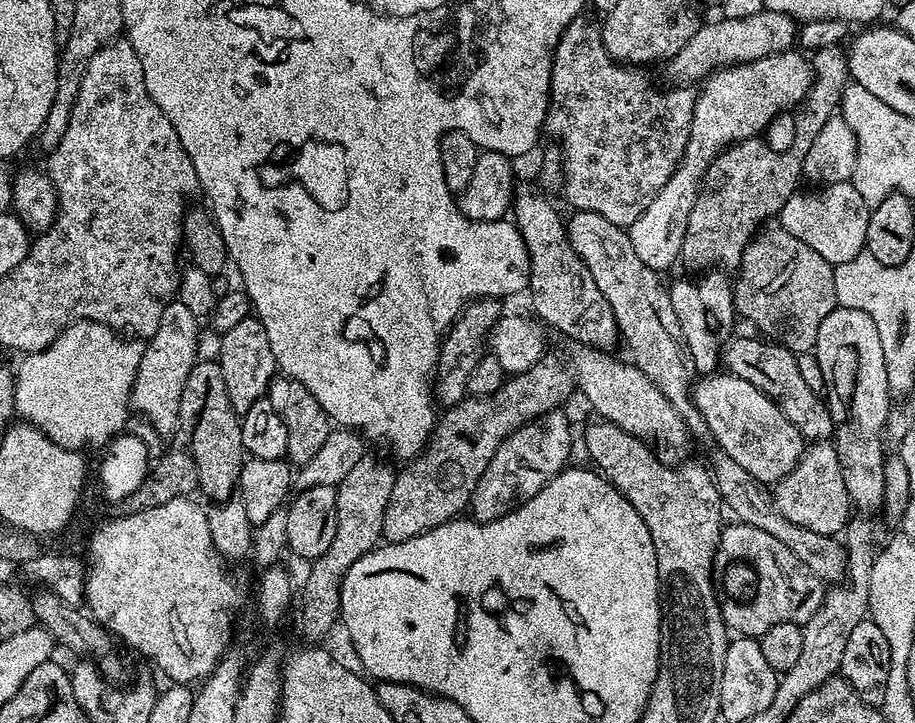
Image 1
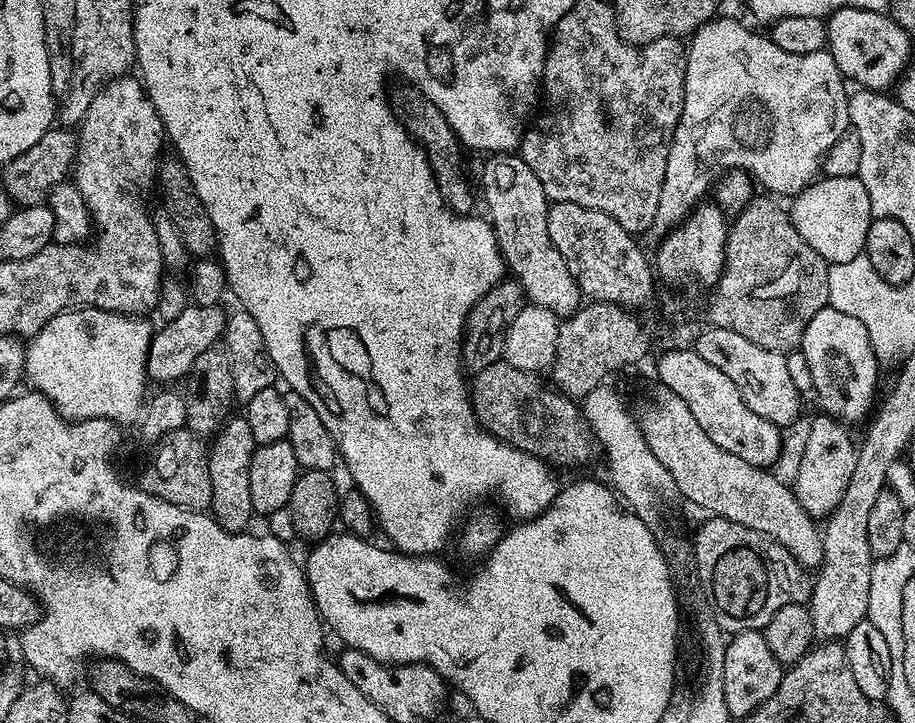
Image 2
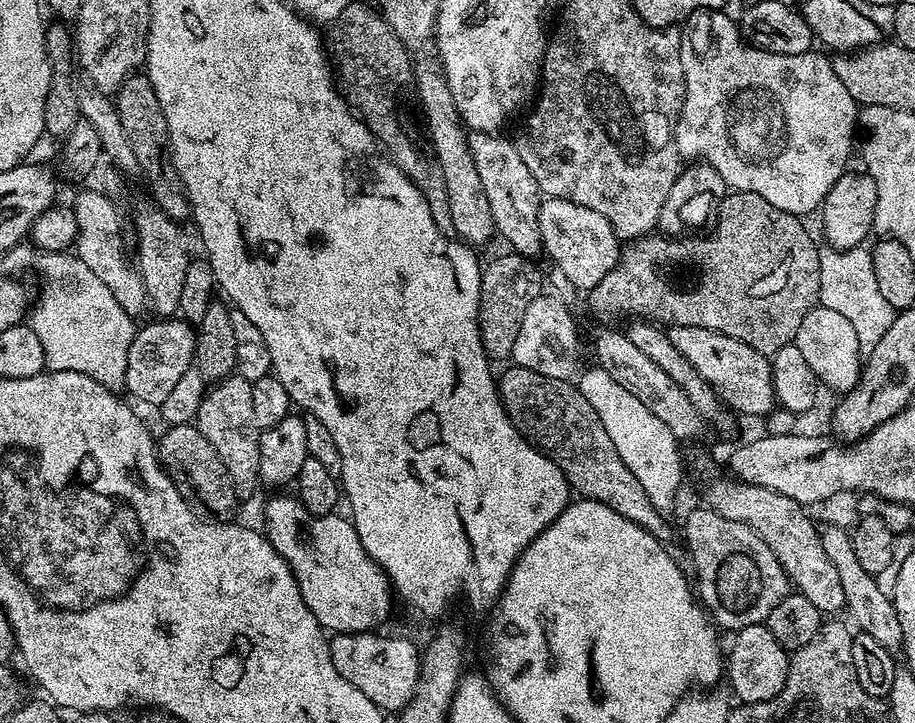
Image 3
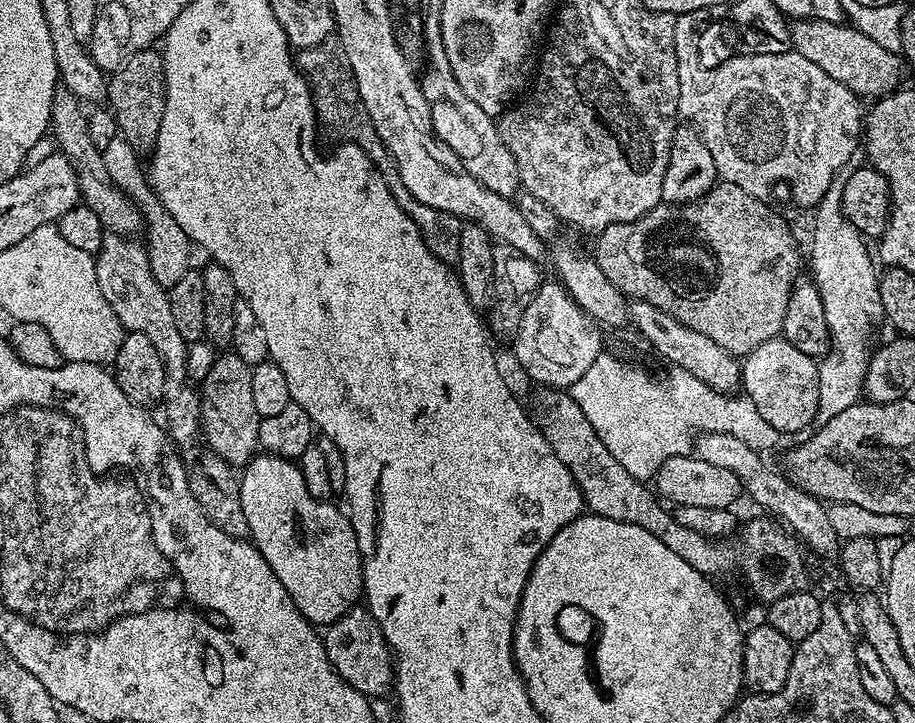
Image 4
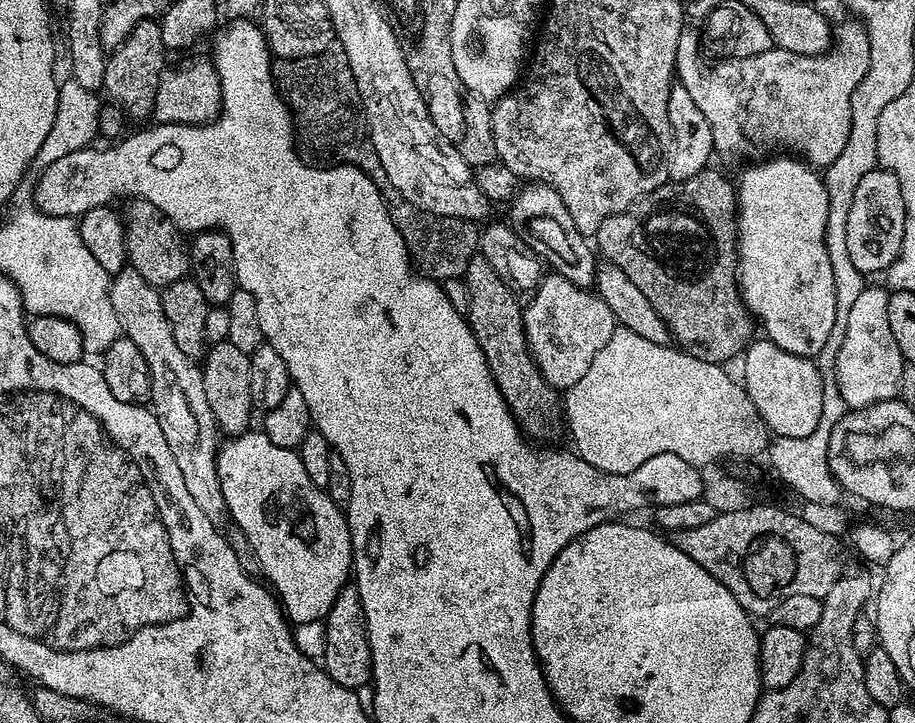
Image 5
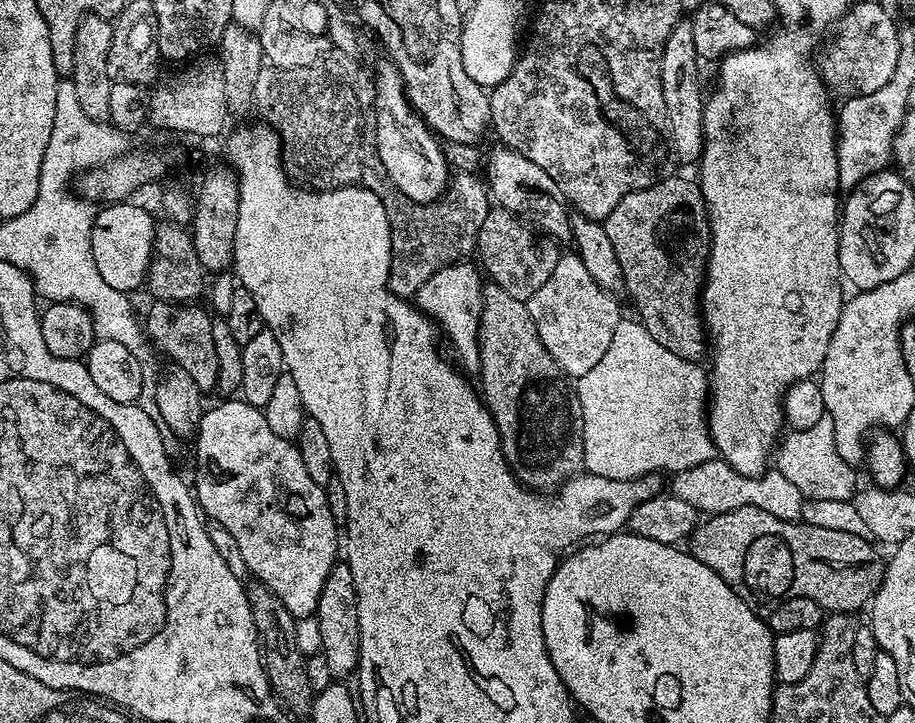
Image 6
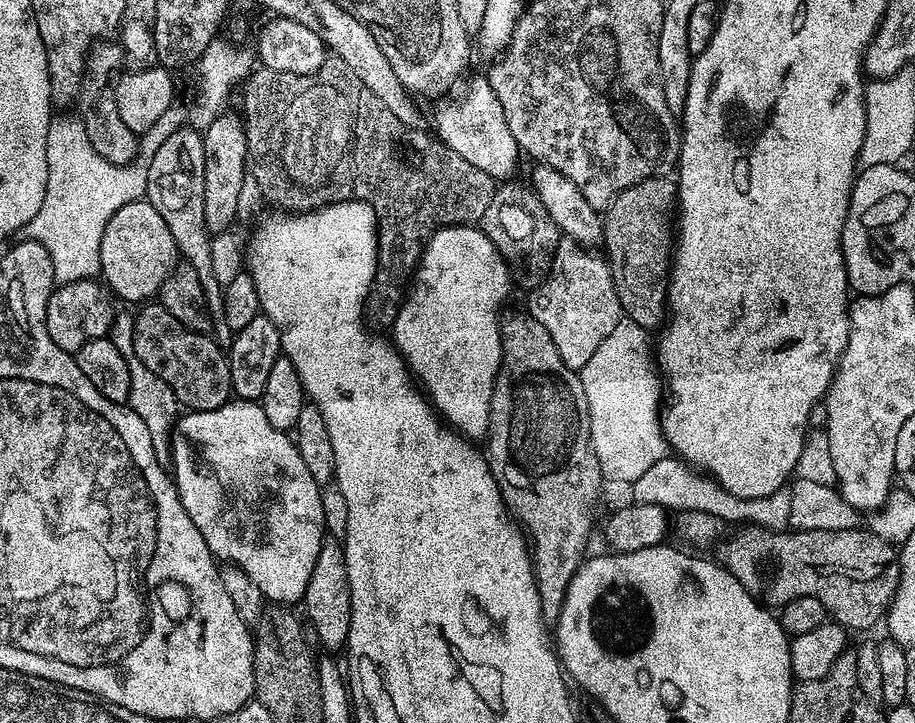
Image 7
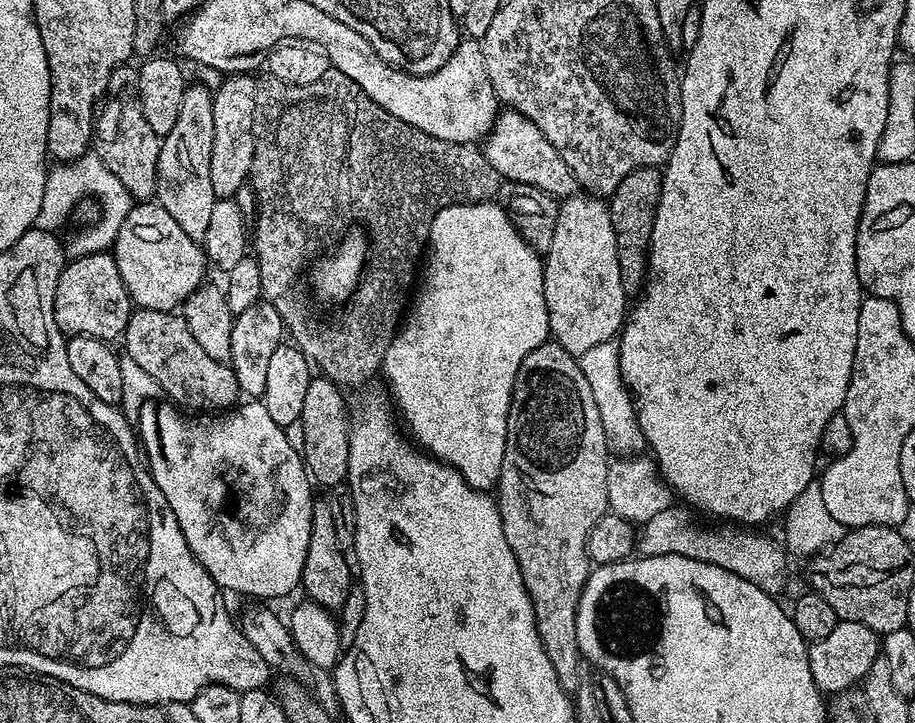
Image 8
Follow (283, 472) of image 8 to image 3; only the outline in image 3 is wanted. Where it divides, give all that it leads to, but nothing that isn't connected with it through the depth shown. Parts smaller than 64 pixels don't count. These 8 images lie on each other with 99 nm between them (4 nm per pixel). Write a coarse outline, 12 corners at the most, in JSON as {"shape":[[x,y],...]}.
{"shape":[[295,495],[262,528],[329,633],[391,614],[388,575],[351,519]]}

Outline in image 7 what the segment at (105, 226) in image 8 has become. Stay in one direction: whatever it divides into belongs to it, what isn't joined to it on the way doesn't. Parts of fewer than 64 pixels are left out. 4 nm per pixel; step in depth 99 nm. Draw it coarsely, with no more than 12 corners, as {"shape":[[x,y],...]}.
{"shape":[[174,106],[116,164],[79,115],[53,115],[46,198],[26,236],[57,285],[100,276],[106,222],[145,199]]}

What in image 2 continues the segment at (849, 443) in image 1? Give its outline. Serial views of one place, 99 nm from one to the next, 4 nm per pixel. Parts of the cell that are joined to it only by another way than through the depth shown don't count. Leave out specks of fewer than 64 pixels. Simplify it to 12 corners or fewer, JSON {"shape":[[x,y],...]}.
{"shape":[[818,310],[798,351],[827,415],[869,419],[878,361],[858,318]]}

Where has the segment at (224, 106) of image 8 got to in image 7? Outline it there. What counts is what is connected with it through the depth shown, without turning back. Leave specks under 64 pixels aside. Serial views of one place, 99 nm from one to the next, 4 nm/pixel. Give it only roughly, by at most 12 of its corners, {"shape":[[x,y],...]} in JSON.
{"shape":[[239,115],[202,132],[205,226],[227,232],[236,220],[248,143]]}

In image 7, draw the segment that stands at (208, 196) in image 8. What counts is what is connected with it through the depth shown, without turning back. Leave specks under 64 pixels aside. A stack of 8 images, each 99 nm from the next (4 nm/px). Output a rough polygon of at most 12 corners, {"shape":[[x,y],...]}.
{"shape":[[181,128],[158,148],[145,199],[198,274],[213,339],[231,348],[205,226],[205,150]]}

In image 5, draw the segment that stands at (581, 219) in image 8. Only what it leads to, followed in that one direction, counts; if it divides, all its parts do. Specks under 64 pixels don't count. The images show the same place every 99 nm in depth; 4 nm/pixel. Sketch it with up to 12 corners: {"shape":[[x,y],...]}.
{"shape":[[541,279],[523,309],[551,388],[590,370],[618,325],[593,291]]}

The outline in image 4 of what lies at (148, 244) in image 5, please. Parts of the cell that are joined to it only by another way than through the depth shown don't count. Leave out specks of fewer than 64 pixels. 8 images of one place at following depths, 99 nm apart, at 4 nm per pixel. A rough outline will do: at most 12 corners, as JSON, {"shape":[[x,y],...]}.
{"shape":[[57,87],[50,125],[81,201],[113,236],[139,237],[136,203],[113,182],[85,105]]}

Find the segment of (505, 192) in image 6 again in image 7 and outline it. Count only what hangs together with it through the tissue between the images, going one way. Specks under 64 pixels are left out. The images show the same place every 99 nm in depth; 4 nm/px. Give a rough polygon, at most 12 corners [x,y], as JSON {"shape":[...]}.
{"shape":[[487,77],[444,107],[437,137],[495,180],[520,151]]}

